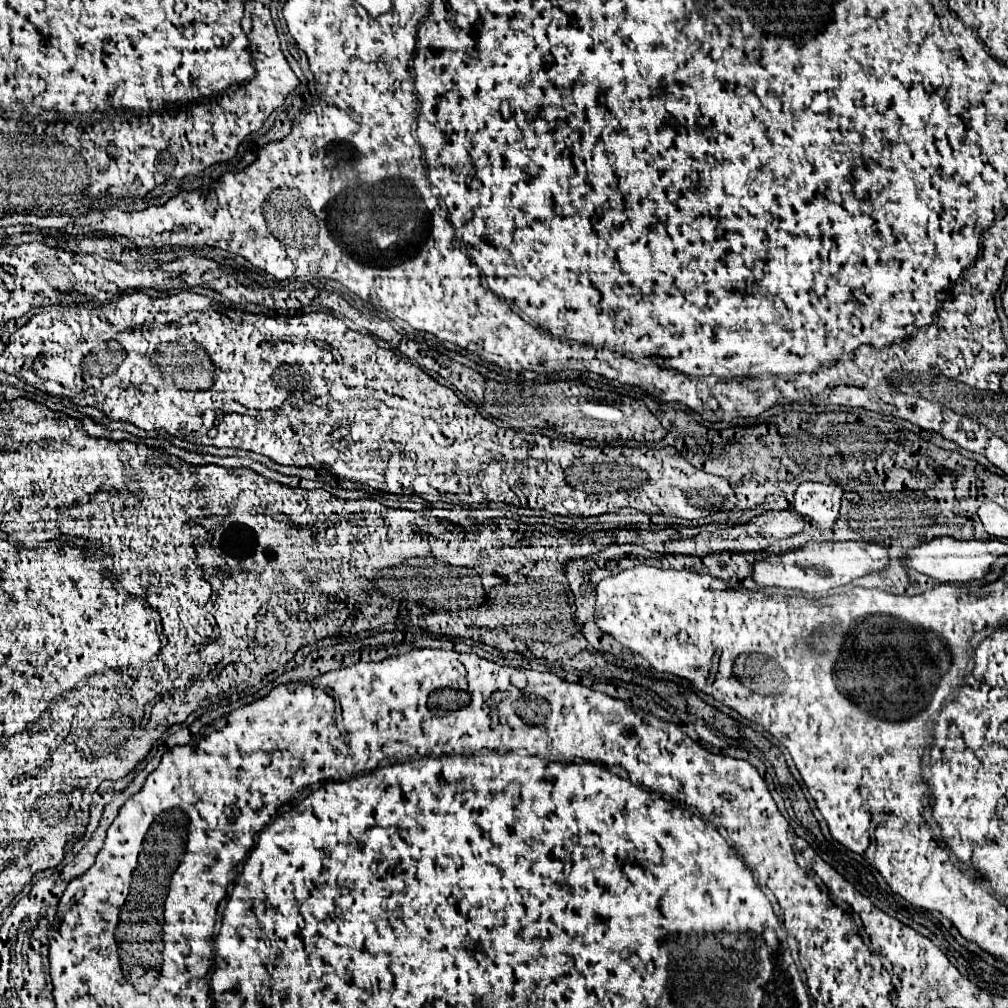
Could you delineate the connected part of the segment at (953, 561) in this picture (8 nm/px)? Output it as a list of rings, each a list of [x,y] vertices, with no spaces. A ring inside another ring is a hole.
[[[942,536],[942,538],[936,538],[932,542],[912,548],[910,556],[902,562],[904,562],[904,566],[912,566],[914,570],[918,570],[926,576],[932,576],[940,582],[968,582],[968,580],[982,580],[990,572],[994,558],[998,558],[998,540],[962,542],[962,540]],[[974,544],[976,544],[976,552],[974,552]],[[978,544],[980,544],[980,550],[978,550]],[[976,564],[978,564],[978,568],[976,568]]]

